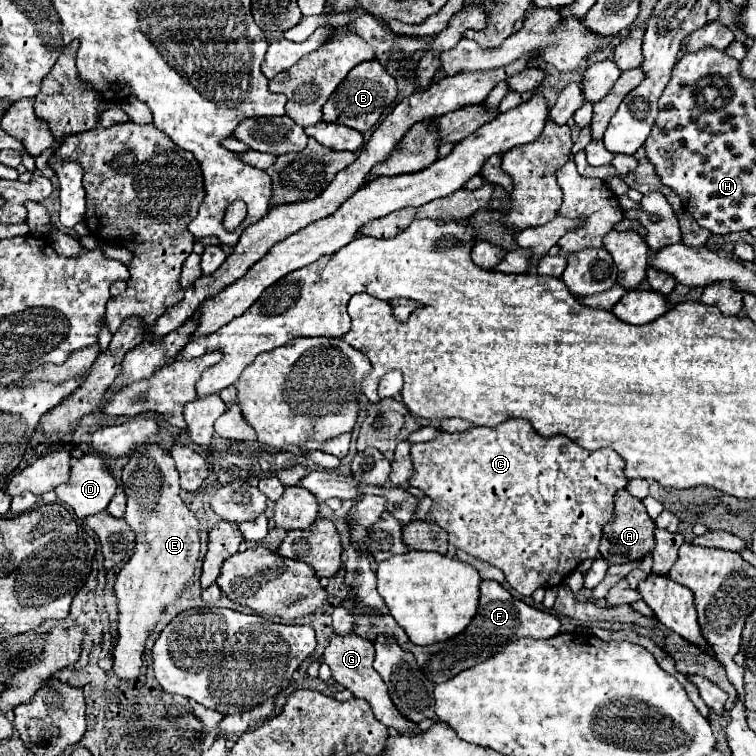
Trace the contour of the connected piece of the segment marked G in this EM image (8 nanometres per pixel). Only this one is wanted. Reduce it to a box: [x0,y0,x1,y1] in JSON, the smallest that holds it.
[323,634,417,734]

